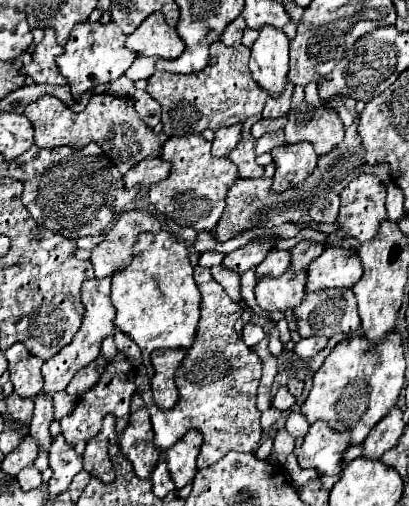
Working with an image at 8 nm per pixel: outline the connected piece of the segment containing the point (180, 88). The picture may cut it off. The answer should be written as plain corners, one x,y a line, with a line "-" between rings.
216,41
210,47
210,61
202,71
192,75
156,71
148,79
146,91
162,107
162,135
186,137
198,135
204,129
216,131
218,127
230,127
248,119
250,115
260,113
268,93
254,83
248,69
248,57
250,49
246,49
242,43
226,47
222,41

